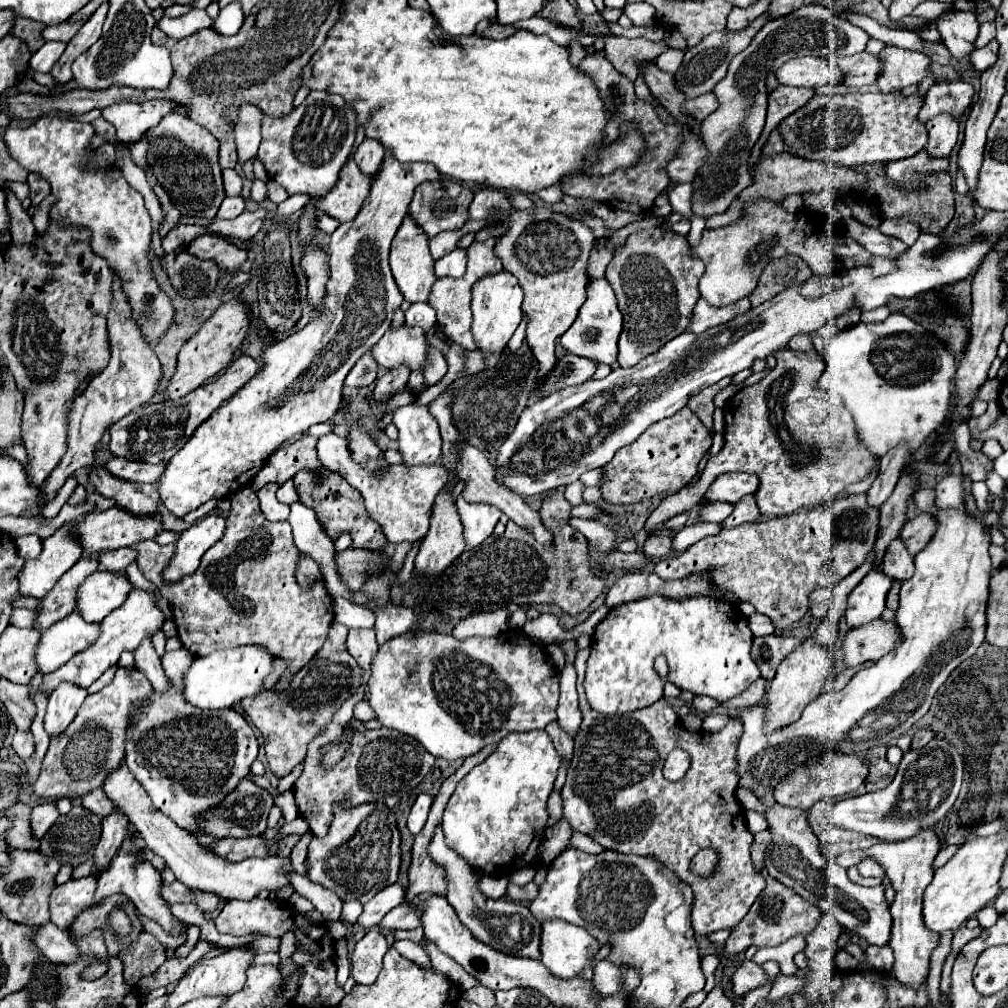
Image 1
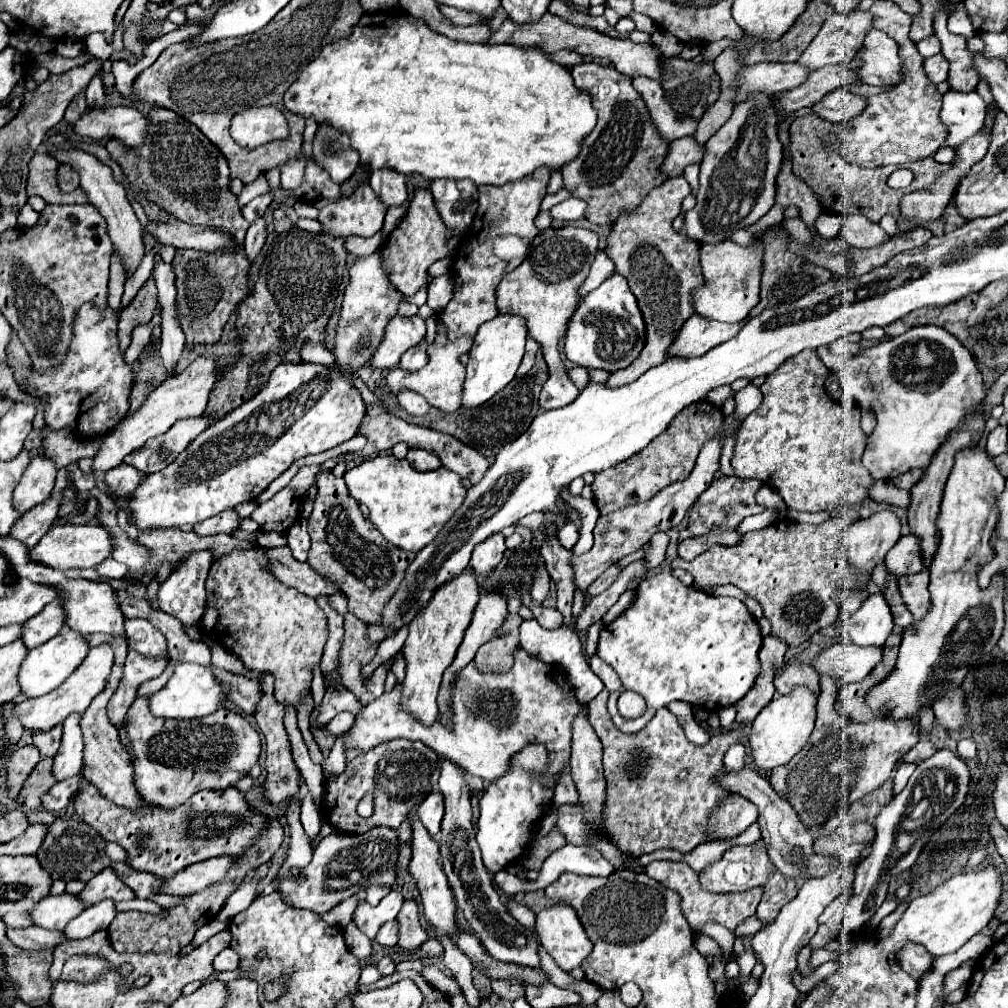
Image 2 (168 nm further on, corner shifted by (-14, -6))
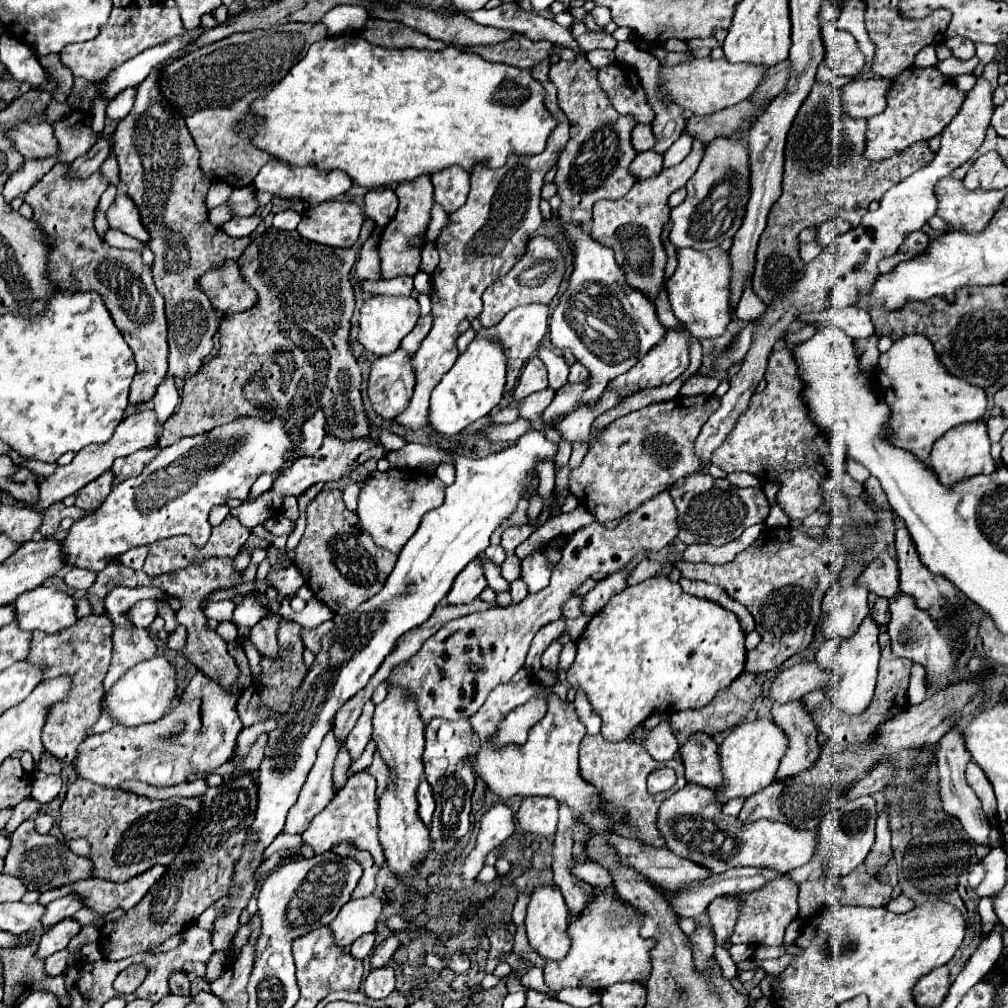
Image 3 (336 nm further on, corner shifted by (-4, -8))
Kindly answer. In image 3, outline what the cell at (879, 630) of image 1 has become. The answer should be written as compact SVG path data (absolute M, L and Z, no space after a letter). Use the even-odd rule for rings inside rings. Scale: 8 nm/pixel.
M797 663L791 669L785 669L777 675L777 679L771 685L769 697L777 703L789 703L801 699L805 693L819 689L821 683L825 683L829 675L825 671L817 671L817 663Z

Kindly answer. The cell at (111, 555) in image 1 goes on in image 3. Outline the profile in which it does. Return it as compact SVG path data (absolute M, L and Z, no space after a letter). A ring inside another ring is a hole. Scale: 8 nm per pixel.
M69 569L63 577L65 585L71 587L71 589L77 589L77 591L87 591L93 581L95 581L95 573L91 571L85 571L85 569Z

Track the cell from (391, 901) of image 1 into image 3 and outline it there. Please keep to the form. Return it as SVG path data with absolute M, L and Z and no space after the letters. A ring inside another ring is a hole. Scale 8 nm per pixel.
M375 897L351 899L349 903L345 903L339 915L329 925L335 945L347 947L361 935L373 933L381 917L381 911L383 911L383 903Z

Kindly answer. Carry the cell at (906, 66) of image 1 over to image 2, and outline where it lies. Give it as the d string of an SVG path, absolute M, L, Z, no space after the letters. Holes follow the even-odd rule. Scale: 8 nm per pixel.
M871 31L865 41L863 61L865 65L857 71L867 85L895 87L903 81L903 61L899 57L899 45L883 31Z

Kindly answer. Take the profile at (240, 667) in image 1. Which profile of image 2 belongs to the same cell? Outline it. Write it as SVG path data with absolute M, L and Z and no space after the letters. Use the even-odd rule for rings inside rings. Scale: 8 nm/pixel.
M177 663L175 673L167 681L167 685L161 691L153 693L153 697L149 699L149 707L151 707L151 713L155 713L157 717L197 719L225 707L227 699L229 697L227 697L225 685L213 675L209 667L195 665L195 663Z

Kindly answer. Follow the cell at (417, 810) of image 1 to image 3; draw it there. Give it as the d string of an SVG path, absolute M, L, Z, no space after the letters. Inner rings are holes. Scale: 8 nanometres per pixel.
M425 779L421 781L421 785L417 789L417 801L419 801L419 817L423 819L425 825L429 825L431 815L435 811L435 799L433 799L433 791Z

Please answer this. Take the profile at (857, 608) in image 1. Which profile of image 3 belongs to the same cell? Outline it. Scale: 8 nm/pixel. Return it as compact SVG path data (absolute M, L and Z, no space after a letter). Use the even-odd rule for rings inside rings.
M865 617L865 623L861 623L861 627L859 627L857 635L853 635L853 639L847 639L845 643L823 643L815 655L819 669L831 671L835 675L823 687L825 695L831 699L835 709L839 709L841 713L845 713L849 717L861 715L873 699L875 681L877 681L877 663L879 663L877 637L879 637L879 627L873 623L873 619Z

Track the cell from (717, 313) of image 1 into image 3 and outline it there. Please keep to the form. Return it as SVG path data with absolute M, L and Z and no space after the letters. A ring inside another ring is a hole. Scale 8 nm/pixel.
M669 329L669 335L665 335L665 343L661 343L661 347L655 347L649 355L645 355L645 359L641 359L641 363L637 363L635 367L631 367L629 371L625 371L623 375L619 375L613 381L609 381L607 389L615 391L623 399L627 395L633 395L637 391L647 389L647 387L651 389L651 387L659 387L659 385L671 383L689 365L689 339L691 339L689 331Z

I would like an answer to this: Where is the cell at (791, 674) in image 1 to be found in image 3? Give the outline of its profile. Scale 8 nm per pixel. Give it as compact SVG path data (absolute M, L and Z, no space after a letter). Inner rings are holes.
M755 719L751 723L743 723L735 727L723 741L719 751L719 765L723 783L711 787L717 805L727 805L733 799L749 799L763 787L771 785L773 775L777 771L777 763L785 753L785 737L783 731L769 719Z

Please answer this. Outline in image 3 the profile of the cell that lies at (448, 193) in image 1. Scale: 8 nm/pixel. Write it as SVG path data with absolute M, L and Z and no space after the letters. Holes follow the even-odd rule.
M449 167L435 173L433 177L435 201L445 207L445 211L457 211L467 201L469 195L469 171L463 167Z

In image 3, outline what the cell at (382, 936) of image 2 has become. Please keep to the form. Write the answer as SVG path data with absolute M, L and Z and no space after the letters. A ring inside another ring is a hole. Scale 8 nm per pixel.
M373 933L363 935L361 939L357 939L357 941L351 945L351 957L355 957L355 959L365 959L365 957L373 951L373 943L375 943L375 935L373 935Z

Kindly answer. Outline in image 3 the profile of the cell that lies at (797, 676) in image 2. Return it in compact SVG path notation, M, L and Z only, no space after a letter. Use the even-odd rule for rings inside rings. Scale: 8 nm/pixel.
M799 701L773 703L773 719L787 737L787 751L781 757L775 781L783 781L813 767L819 757L817 729Z

